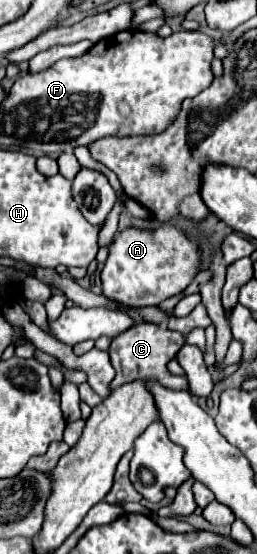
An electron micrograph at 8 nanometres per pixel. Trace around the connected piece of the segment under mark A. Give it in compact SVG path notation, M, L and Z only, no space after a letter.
M161 224L157 230L125 228L115 234L109 246L105 268L101 270L103 294L125 306L143 308L185 292L201 270L201 240L183 234L173 224Z

